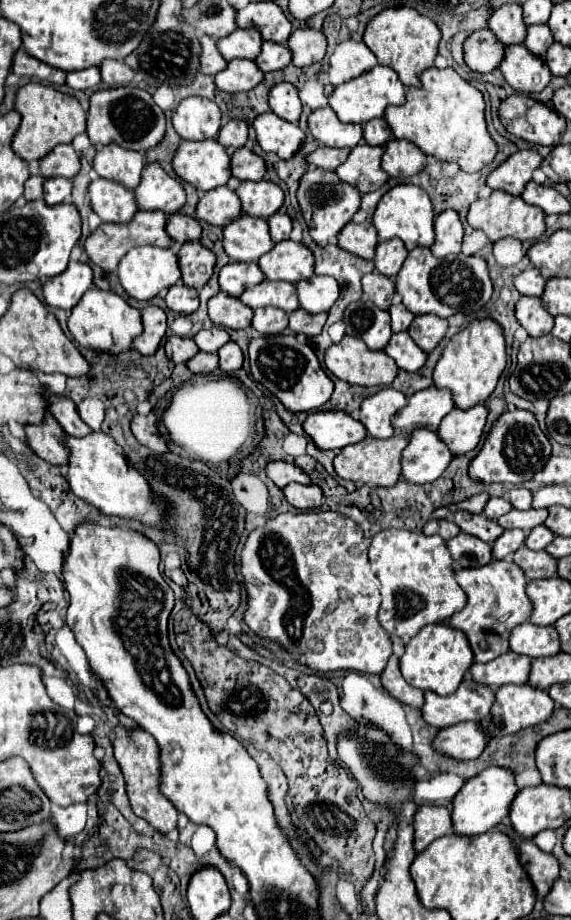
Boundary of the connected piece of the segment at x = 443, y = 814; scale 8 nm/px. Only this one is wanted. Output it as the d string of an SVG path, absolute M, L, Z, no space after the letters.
M419 805L413 819L413 829L415 829L413 847L417 853L421 853L431 841L451 833L449 809L435 805Z

